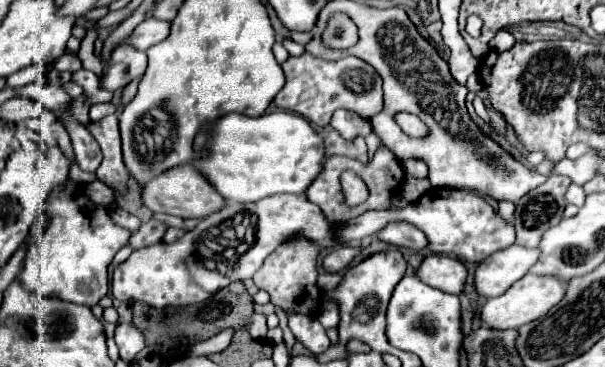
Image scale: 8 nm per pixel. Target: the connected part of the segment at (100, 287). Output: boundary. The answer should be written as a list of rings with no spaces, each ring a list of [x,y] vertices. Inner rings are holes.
[[[63,186],[53,190],[53,194],[49,194],[49,198],[45,200],[43,208],[49,212],[47,222],[41,228],[37,228],[37,224],[33,224],[33,228],[31,228],[27,256],[25,256],[23,270],[21,270],[17,280],[27,292],[35,294],[39,300],[47,300],[47,298],[55,296],[63,302],[73,302],[73,304],[77,302],[77,304],[91,308],[91,306],[99,304],[99,300],[107,294],[107,290],[109,290],[109,278],[107,278],[109,264],[111,264],[113,256],[117,254],[117,250],[129,240],[131,232],[113,224],[113,220],[107,216],[103,206],[93,204],[85,196],[81,198],[81,206],[79,206],[79,202],[75,198],[61,196],[61,190],[63,190]]]

